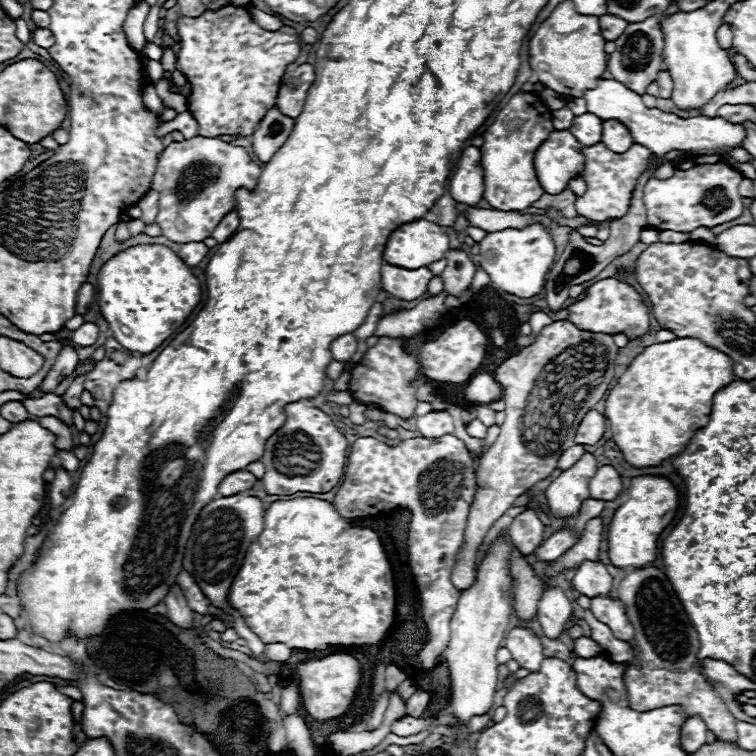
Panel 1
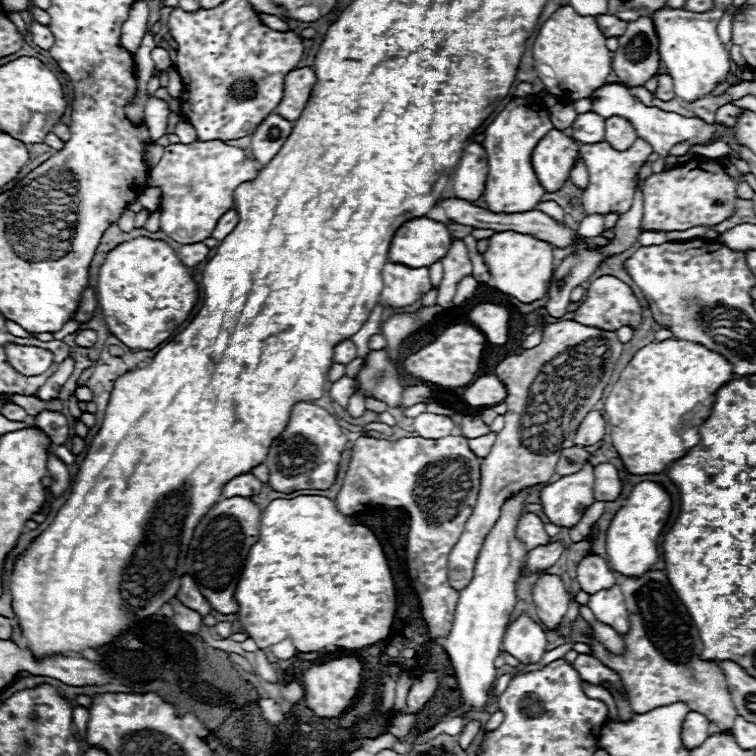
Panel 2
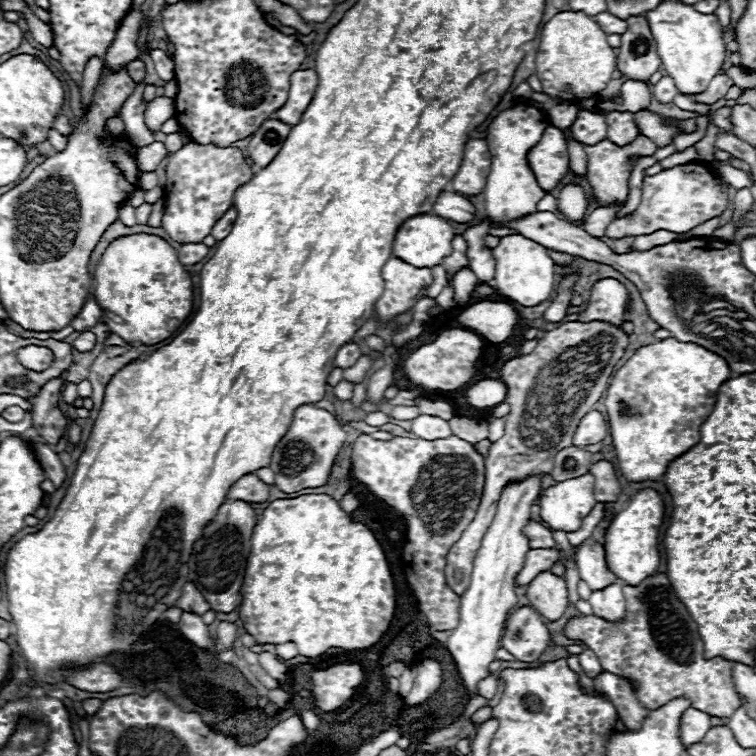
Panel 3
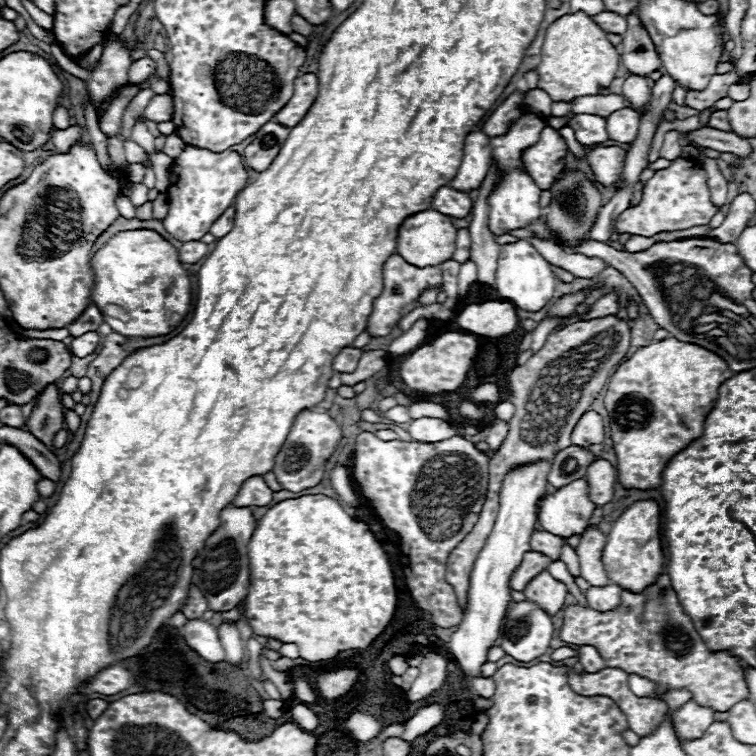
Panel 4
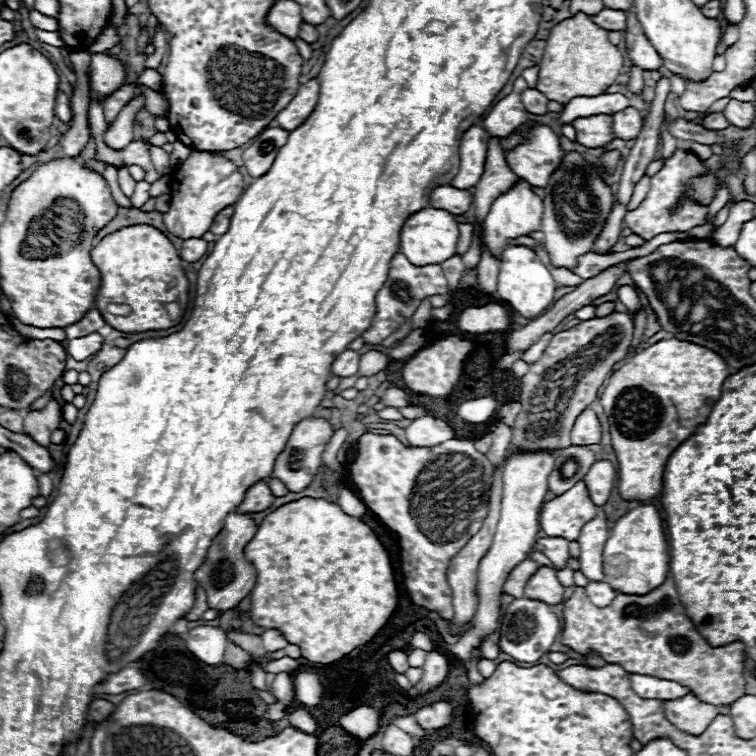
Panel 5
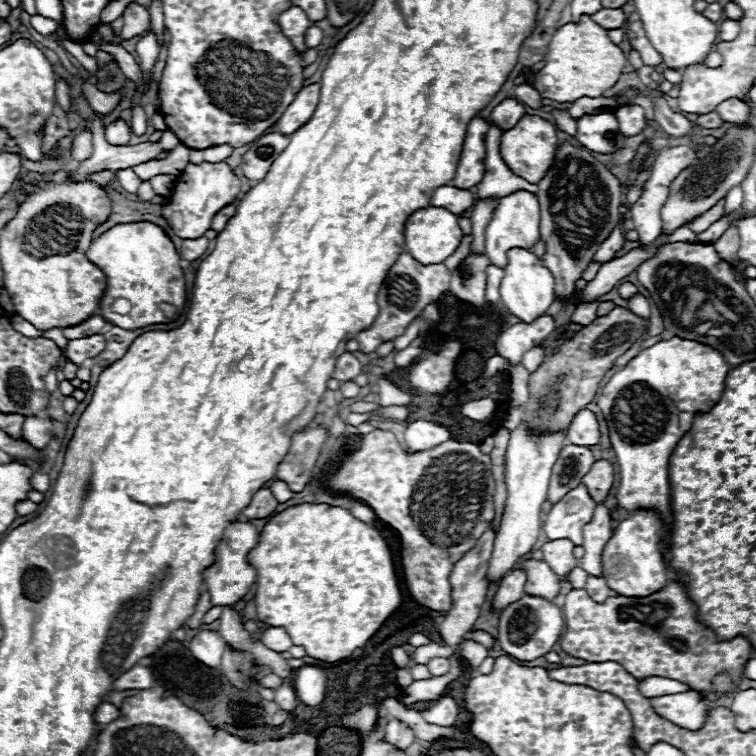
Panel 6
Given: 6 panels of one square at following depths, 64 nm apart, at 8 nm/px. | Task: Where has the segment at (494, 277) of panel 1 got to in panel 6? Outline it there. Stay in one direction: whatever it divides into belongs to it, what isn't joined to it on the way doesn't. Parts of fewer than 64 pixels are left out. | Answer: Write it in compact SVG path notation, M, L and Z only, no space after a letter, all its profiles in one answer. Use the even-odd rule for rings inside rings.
M510 248L510 252L506 252L506 256L508 256L508 266L504 268L504 278L502 278L502 288L500 288L502 306L508 314L514 314L522 322L530 324L532 320L542 316L554 302L556 280L552 276L552 272L540 264L538 256L534 256L532 252L524 250L524 248Z

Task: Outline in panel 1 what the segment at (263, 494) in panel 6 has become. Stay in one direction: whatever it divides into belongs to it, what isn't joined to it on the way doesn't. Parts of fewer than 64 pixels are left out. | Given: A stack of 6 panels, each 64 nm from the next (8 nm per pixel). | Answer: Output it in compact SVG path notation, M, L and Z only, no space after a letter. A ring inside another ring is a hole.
M238 470L238 472L232 472L230 476L226 476L220 486L218 486L218 494L220 496L232 496L234 492L244 492L248 488L252 488L256 482L256 476L252 476L250 472L246 470Z

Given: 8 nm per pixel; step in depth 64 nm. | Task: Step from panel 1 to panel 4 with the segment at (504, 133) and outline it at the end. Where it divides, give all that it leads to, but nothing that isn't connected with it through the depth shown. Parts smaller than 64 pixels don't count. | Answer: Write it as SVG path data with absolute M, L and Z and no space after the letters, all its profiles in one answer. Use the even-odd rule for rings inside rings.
M522 112L520 118L508 128L506 134L490 138L492 156L500 164L500 182L494 188L494 192L488 196L488 226L490 226L490 232L496 236L500 236L508 230L514 230L514 228L526 228L530 222L534 222L542 214L542 210L538 206L542 190L536 186L536 182L524 170L522 152L538 142L544 126L546 126L546 122L538 114Z

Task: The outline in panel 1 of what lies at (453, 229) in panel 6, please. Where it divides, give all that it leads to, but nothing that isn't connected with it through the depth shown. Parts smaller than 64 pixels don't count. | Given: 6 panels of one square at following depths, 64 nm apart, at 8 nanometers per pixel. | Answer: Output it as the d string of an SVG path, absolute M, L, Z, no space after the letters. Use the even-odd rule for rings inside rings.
M420 218L398 226L390 234L382 258L386 264L416 270L444 258L448 250L448 236L442 226Z

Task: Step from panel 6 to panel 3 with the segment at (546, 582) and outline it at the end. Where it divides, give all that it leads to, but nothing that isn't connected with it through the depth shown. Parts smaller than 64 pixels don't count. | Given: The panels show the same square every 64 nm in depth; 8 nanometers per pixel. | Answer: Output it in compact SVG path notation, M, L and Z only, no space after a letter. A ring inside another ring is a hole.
M542 572L538 574L526 590L526 596L530 600L530 604L534 606L534 610L546 620L546 622L554 622L558 620L568 606L568 590L566 590L566 582L564 578L552 574L552 572Z

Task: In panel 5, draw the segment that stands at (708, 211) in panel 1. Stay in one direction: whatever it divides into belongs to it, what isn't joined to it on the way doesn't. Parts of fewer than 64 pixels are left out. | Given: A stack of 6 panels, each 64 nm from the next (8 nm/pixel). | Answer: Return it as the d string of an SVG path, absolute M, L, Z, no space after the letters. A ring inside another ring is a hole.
M676 150L672 158L666 160L664 168L660 172L656 172L652 178L650 178L650 190L646 194L646 198L640 202L638 208L634 210L628 210L624 220L622 220L622 226L630 228L632 234L638 234L642 236L644 240L650 240L662 232L686 232L698 224L704 224L706 218L708 218L708 206L702 206L702 204L694 204L692 200L684 200L682 206L676 208L676 212L672 214L670 210L676 206L676 202L682 198L682 194L688 190L688 182L696 176L704 176L706 174L706 168L704 164L700 162L700 158L688 150Z

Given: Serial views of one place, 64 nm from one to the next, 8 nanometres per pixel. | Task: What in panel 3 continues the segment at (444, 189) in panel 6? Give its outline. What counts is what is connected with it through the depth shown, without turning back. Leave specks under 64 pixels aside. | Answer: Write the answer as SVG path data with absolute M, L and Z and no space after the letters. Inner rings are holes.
M440 192L438 200L434 202L434 212L454 222L472 222L478 218L478 210L472 206L472 202L466 196L450 192Z

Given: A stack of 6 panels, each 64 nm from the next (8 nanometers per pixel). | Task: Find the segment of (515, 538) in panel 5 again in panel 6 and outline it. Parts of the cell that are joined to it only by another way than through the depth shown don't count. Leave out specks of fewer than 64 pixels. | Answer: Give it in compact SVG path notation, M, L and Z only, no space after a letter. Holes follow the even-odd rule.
M520 424L516 430L512 430L510 446L506 452L506 506L502 514L500 528L494 538L494 550L488 562L488 582L496 584L500 582L506 572L514 568L514 564L532 550L534 542L538 540L540 526L542 526L542 504L548 494L548 482L552 474L552 466L564 448L564 436L530 436L526 434L526 428Z

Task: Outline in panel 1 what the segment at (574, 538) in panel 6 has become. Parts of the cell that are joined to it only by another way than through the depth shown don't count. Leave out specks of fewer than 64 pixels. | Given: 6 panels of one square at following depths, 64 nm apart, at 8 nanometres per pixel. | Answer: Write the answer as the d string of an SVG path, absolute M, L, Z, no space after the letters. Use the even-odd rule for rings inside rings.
M584 452L578 464L574 468L564 470L548 488L546 488L546 500L548 508L554 512L556 518L572 518L582 506L584 500L590 498L588 480L594 476L598 464L592 452Z

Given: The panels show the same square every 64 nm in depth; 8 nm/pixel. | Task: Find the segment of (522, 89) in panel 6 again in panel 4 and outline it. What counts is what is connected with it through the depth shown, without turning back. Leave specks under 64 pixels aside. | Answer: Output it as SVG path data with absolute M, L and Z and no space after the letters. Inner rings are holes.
M540 88L528 90L528 92L526 92L526 98L524 98L524 104L526 104L532 112L536 112L536 114L540 114L540 116L550 116L552 100L550 100L550 96L548 96L546 92L542 92Z

